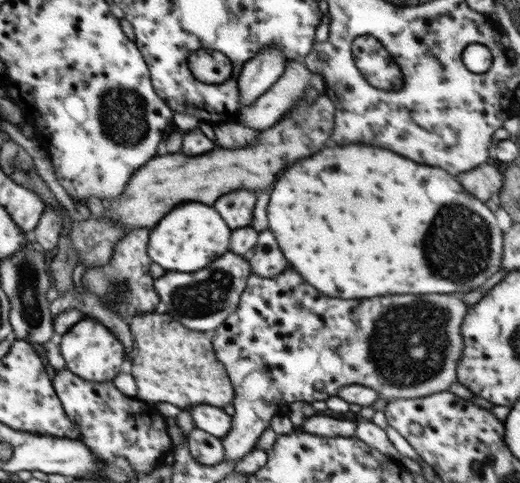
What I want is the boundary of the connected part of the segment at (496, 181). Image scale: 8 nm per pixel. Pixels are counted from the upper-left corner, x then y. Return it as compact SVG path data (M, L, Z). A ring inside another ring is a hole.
M484 163L456 177L466 191L486 202L491 197L495 198L501 191L504 182L503 173L503 167Z

